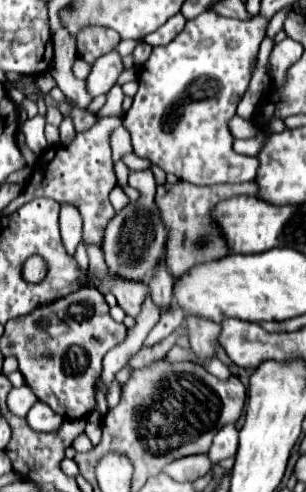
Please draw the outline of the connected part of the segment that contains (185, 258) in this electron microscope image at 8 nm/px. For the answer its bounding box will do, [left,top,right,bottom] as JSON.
[156,182,258,278]

